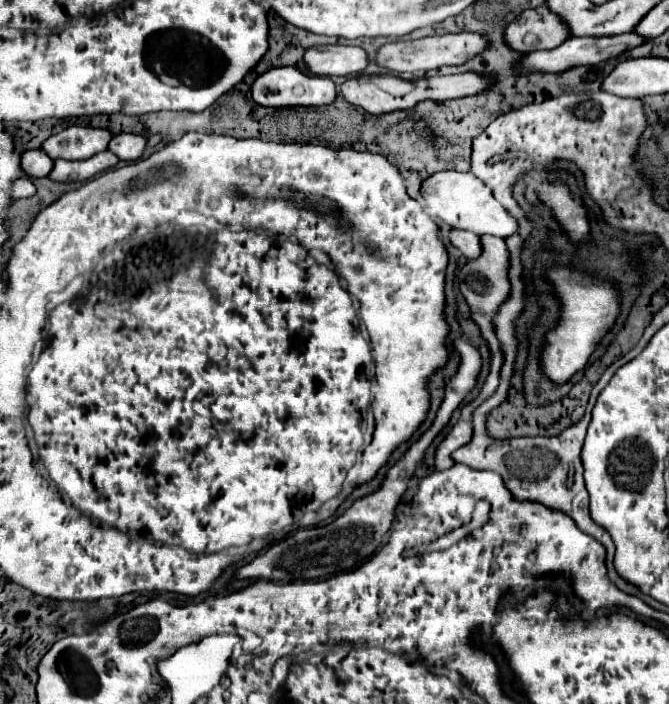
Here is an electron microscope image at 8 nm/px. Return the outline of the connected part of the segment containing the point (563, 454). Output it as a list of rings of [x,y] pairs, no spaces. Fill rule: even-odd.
[[[500,381],[502,385],[496,387],[496,393],[488,397],[480,407],[472,413],[472,441],[456,453],[452,453],[452,459],[456,463],[464,463],[472,469],[490,469],[496,471],[502,479],[508,491],[514,499],[520,501],[534,501],[542,503],[548,509],[564,511],[568,517],[574,519],[574,523],[584,533],[592,533],[592,529],[600,529],[588,511],[588,495],[582,479],[582,461],[580,461],[580,449],[586,437],[586,427],[590,423],[590,411],[572,427],[562,431],[558,437],[518,437],[518,439],[492,439],[486,435],[486,413],[498,407],[506,399],[508,385]]]

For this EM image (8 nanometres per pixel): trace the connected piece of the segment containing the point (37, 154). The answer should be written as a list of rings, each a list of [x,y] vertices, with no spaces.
[[[28,149],[20,155],[20,165],[30,177],[46,177],[52,171],[54,161],[42,149]]]

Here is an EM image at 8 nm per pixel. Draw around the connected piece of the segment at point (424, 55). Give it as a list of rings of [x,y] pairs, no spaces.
[[[450,33],[450,35],[436,35],[424,37],[418,41],[394,41],[384,43],[376,53],[376,63],[388,71],[396,73],[424,73],[428,69],[438,69],[442,65],[462,65],[470,57],[478,55],[486,47],[486,37],[478,33]]]

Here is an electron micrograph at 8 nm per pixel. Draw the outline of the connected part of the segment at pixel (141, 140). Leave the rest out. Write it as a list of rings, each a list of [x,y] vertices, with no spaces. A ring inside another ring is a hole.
[[[120,133],[112,137],[108,151],[116,153],[116,157],[120,157],[122,161],[136,161],[142,157],[144,147],[146,147],[146,137],[132,135],[132,133]]]

